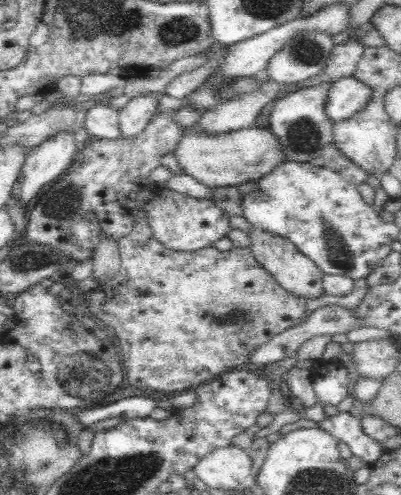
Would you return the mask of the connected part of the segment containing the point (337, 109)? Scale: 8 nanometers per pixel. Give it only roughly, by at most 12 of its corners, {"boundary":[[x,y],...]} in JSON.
{"boundary":[[352,75],[332,81],[325,114],[351,120],[369,104],[372,88]]}

